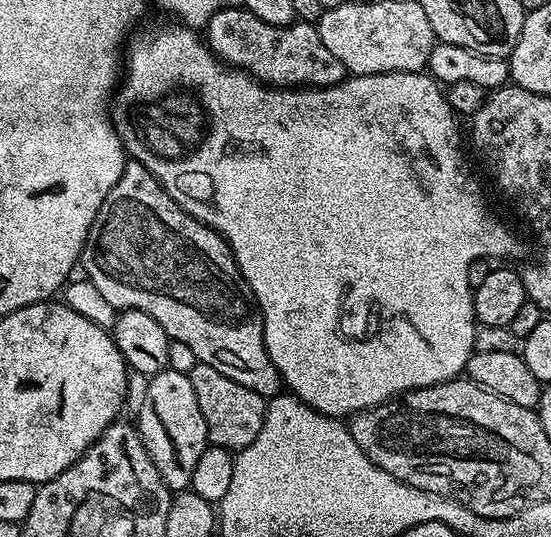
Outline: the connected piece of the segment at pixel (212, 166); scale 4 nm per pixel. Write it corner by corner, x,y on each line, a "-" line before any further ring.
183,24
176,26
160,26
157,30
144,30
136,39
131,42
126,50
126,69
122,74
122,81
117,85
110,103
110,113
112,115
112,127
116,129
116,134
124,146
127,157
133,162
142,164
151,172
154,177
162,184
173,200
190,216
197,218
202,224
209,226
211,230
216,230
227,240
228,247
232,249
234,260
246,280
246,284
252,293
252,300
260,312
262,328
264,329
264,347
280,373
280,381
291,393
305,402
310,408
314,408
319,414
328,414
332,418
341,420
356,414
359,410
368,410
371,406
377,406
383,402
389,402
391,398
398,394
405,394
407,390
417,390
426,388
434,384
448,382
452,378
461,377
467,371
468,361
476,348
476,332
478,323
474,312
474,300
472,299
473,286
470,284
470,264
479,258
489,260
508,260
504,258
516,258
520,254
520,246
516,243
516,238
492,215
492,210
488,207
488,202
484,199
484,190
480,187
478,179
472,175
472,170
468,167
468,162
464,159
464,150
460,147
460,122
456,119
456,114
452,111
452,106
448,103
448,98
443,94
441,83
437,82
431,74
421,72
386,72
385,74
357,74
345,77
344,81
333,86
314,86
311,88
277,88
266,86
259,82
257,78
246,73
245,70
238,70
235,66
227,66
221,62
212,49
209,48
205,39
201,37
195,29
188,29

